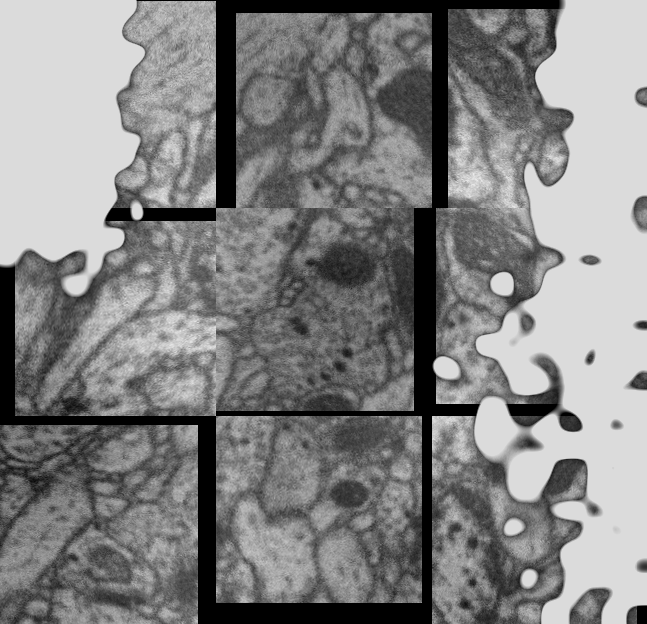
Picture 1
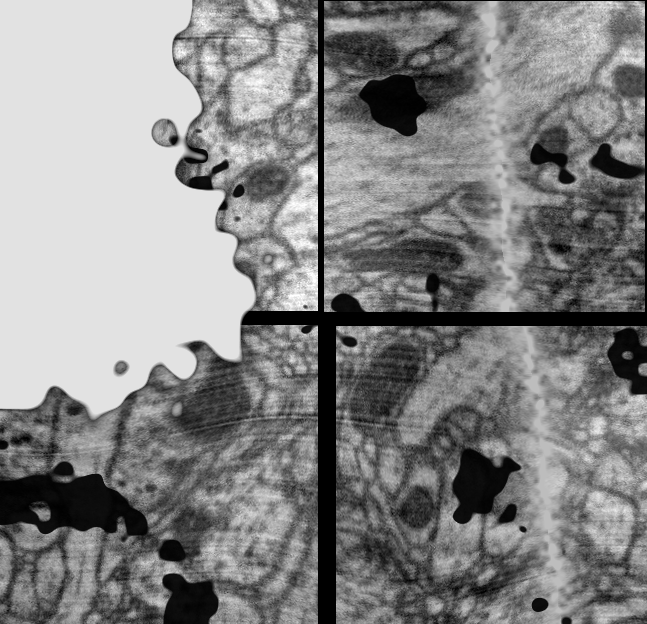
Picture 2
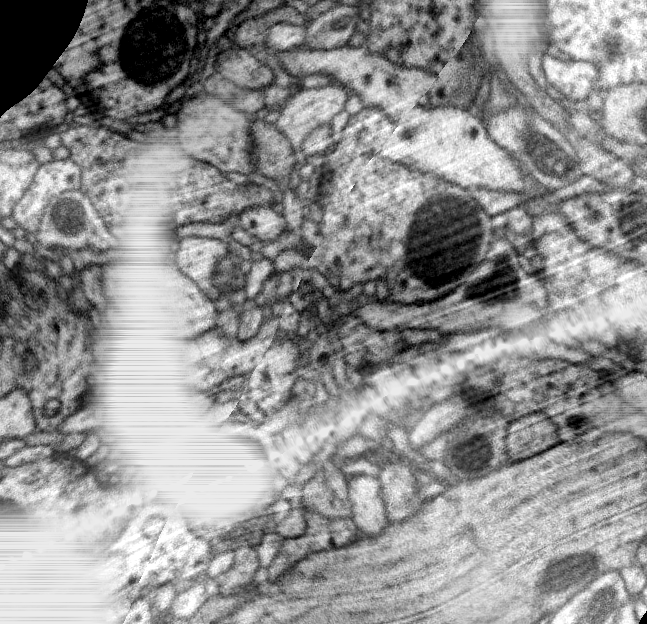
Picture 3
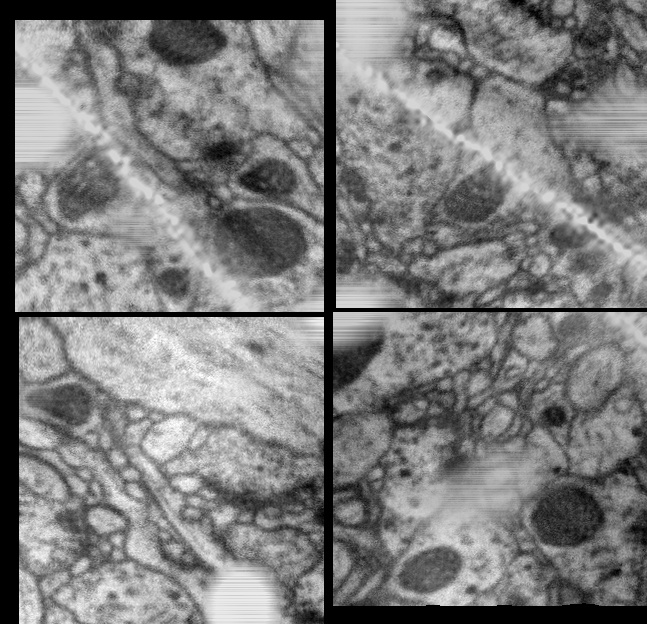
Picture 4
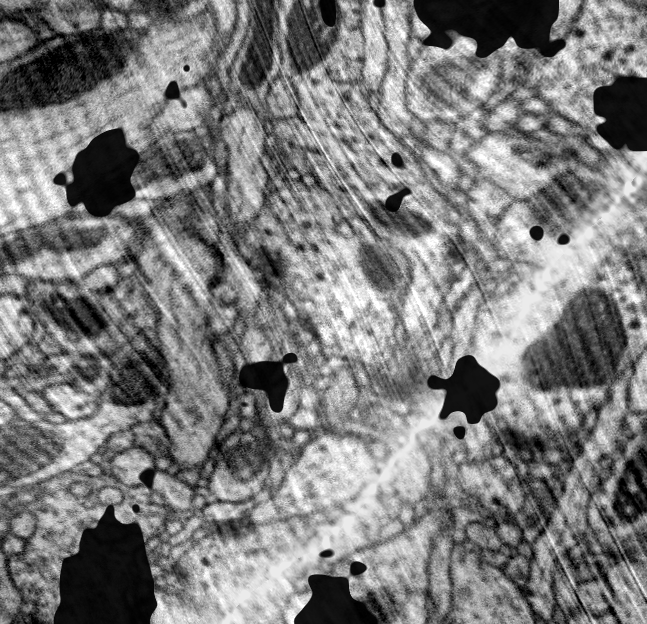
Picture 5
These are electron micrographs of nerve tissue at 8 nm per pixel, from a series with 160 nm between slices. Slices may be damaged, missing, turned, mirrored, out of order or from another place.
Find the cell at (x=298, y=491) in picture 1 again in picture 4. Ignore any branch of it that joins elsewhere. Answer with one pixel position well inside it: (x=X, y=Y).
(x=594, y=376)

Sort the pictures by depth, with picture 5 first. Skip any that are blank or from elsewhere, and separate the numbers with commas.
5, 2, 3, 4, 1

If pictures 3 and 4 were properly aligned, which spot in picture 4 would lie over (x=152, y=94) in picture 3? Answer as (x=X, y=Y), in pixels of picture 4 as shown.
(x=608, y=482)

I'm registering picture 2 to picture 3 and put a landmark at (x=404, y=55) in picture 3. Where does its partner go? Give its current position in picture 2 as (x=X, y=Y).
(x=116, y=477)

